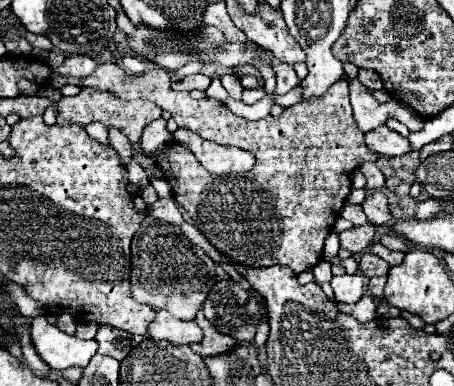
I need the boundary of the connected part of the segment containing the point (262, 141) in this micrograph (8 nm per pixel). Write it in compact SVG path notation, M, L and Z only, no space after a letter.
M103 63L85 79L67 75L51 79L51 85L57 89L65 83L107 89L127 101L153 101L163 111L169 111L179 127L195 131L213 143L243 147L257 159L251 171L239 175L175 171L175 163L161 163L175 201L199 223L199 231L207 241L243 265L265 267L279 263L301 273L319 263L323 241L351 193L351 173L361 161L379 159L365 145L365 135L353 119L349 83L345 79L337 81L321 97L287 107L281 117L269 115L259 121L247 121L215 99L205 97L197 101L187 91L173 91L169 87L169 75L161 67L139 77L127 77L119 65Z

